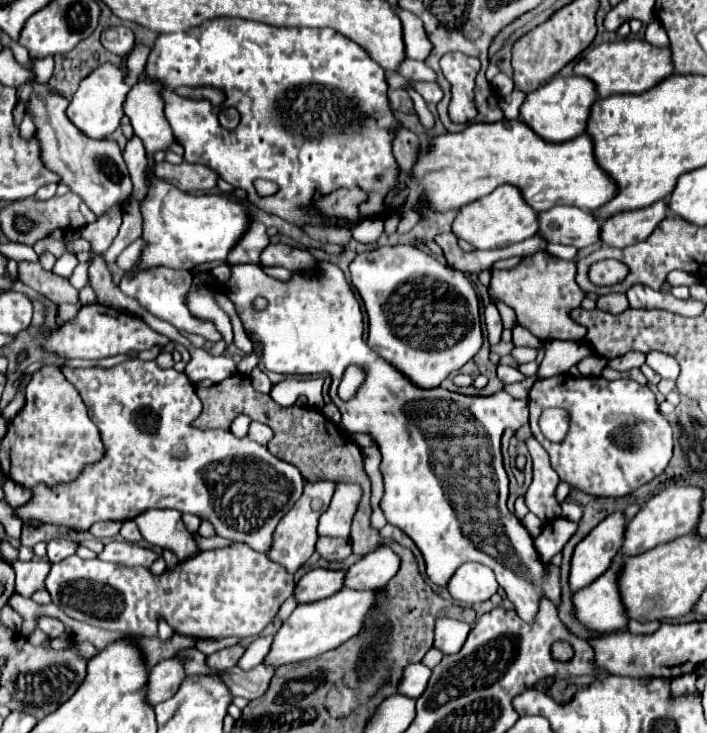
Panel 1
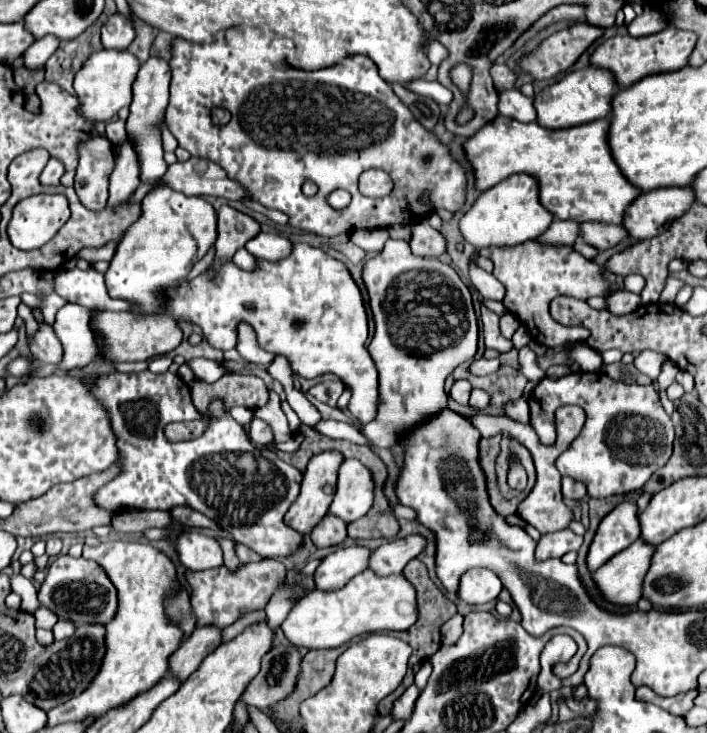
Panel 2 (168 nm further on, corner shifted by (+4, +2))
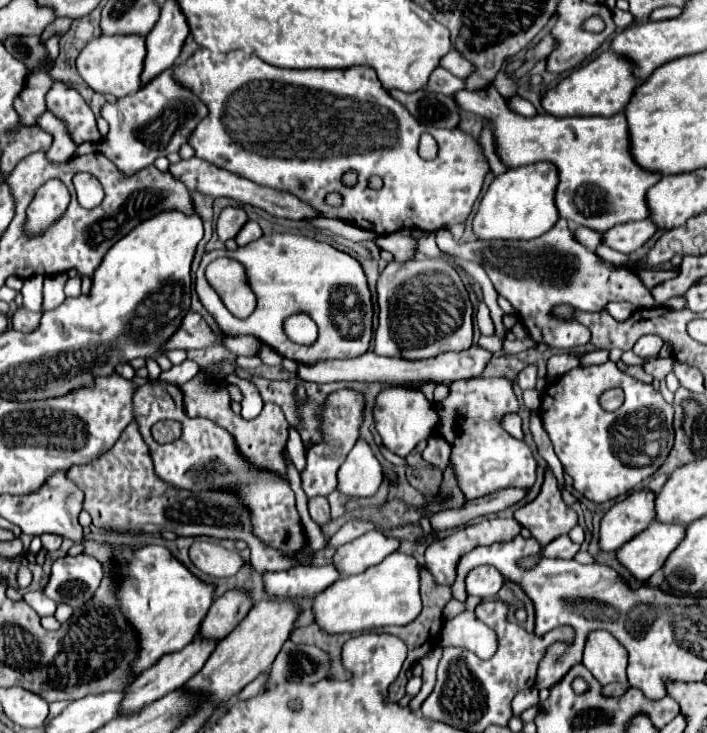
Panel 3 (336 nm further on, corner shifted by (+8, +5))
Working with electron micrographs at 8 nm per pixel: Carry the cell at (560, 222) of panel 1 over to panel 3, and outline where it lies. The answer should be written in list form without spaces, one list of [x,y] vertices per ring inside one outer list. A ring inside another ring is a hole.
[[[642,220],[642,222],[630,222],[616,226],[608,232],[604,232],[604,244],[620,250],[624,254],[630,254],[638,248],[642,248],[660,228],[652,220]]]

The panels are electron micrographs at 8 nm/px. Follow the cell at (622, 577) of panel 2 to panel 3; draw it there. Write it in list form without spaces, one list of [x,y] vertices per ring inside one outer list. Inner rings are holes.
[[[652,522],[618,550],[618,560],[638,578],[638,582],[646,582],[662,568],[666,556],[682,542],[682,536],[686,536],[686,526],[682,524]]]

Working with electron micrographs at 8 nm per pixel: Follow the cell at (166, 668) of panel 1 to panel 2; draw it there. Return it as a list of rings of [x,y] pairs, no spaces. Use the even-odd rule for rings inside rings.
[[[198,627],[188,639],[180,643],[180,647],[170,655],[170,675],[180,683],[188,679],[190,673],[198,669],[204,655],[214,651],[220,645],[220,629],[216,627]]]

